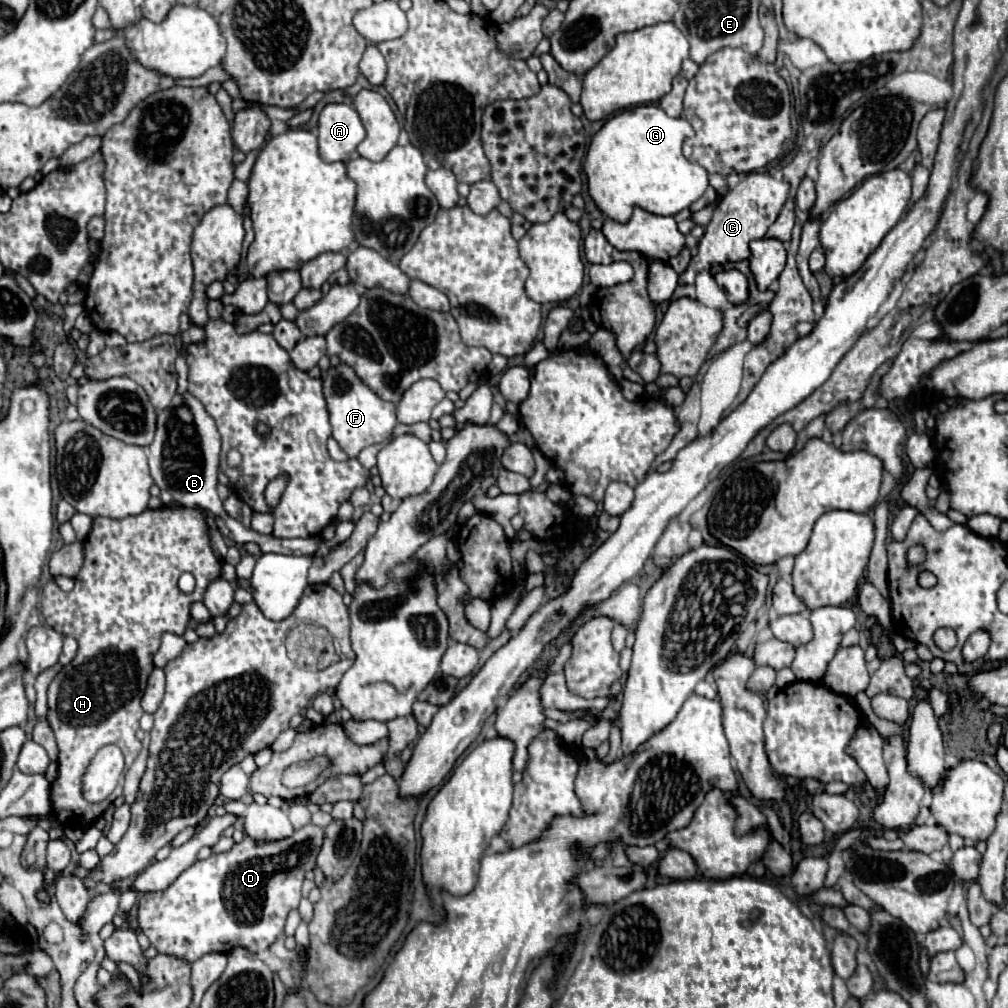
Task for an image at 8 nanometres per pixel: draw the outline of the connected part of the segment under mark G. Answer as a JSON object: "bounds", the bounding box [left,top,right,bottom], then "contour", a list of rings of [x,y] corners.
{"bounds":[584,104,708,222],"contour":[[[654,104],[622,110],[606,120],[594,134],[584,162],[592,200],[616,222],[626,222],[634,206],[660,216],[674,216],[688,208],[708,186],[706,168],[686,160],[682,154],[682,144],[688,136],[694,136],[694,128],[686,118],[670,118]]]}

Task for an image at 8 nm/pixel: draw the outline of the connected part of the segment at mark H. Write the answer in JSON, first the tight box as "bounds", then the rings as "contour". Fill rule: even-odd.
{"bounds":[42,508,220,828],"contour":[[[158,508],[144,510],[138,516],[128,516],[122,520],[96,518],[94,526],[84,542],[84,566],[74,578],[74,588],[70,592],[60,590],[60,586],[50,580],[42,592],[42,614],[46,624],[58,630],[60,634],[72,636],[78,640],[78,654],[74,660],[60,668],[56,678],[48,688],[48,722],[56,734],[58,742],[58,776],[50,786],[52,814],[62,828],[90,828],[106,808],[122,794],[122,778],[118,788],[98,804],[90,804],[80,794],[80,778],[90,762],[90,758],[106,744],[120,746],[126,768],[142,750],[142,742],[136,738],[140,728],[140,698],[146,688],[146,680],[154,670],[152,656],[160,646],[160,636],[164,632],[182,634],[190,620],[190,604],[200,600],[204,588],[210,580],[220,576],[220,560],[212,554],[208,544],[208,526],[200,510],[190,508]],[[190,572],[196,578],[196,590],[184,594],[178,588],[180,574]]]}

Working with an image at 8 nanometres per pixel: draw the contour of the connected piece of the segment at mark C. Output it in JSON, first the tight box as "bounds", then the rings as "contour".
{"bounds":[692,172,790,272],"contour":[[[750,172],[746,174],[734,190],[730,190],[714,210],[710,224],[704,230],[704,236],[698,246],[698,254],[692,260],[696,272],[710,270],[712,266],[746,260],[750,256],[748,244],[752,240],[764,238],[766,230],[776,222],[786,198],[790,184],[786,180],[776,180],[768,172]]]}

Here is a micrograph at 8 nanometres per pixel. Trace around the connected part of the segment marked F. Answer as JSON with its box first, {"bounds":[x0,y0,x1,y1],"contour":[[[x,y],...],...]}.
{"bounds":[322,362,396,458],"contour":[[[340,362],[338,366],[330,366],[326,374],[322,374],[322,390],[328,404],[332,438],[340,444],[340,448],[350,456],[356,458],[362,448],[370,444],[384,442],[392,438],[392,428],[396,426],[396,408],[392,402],[378,398],[360,378],[354,374],[350,366]]]}

